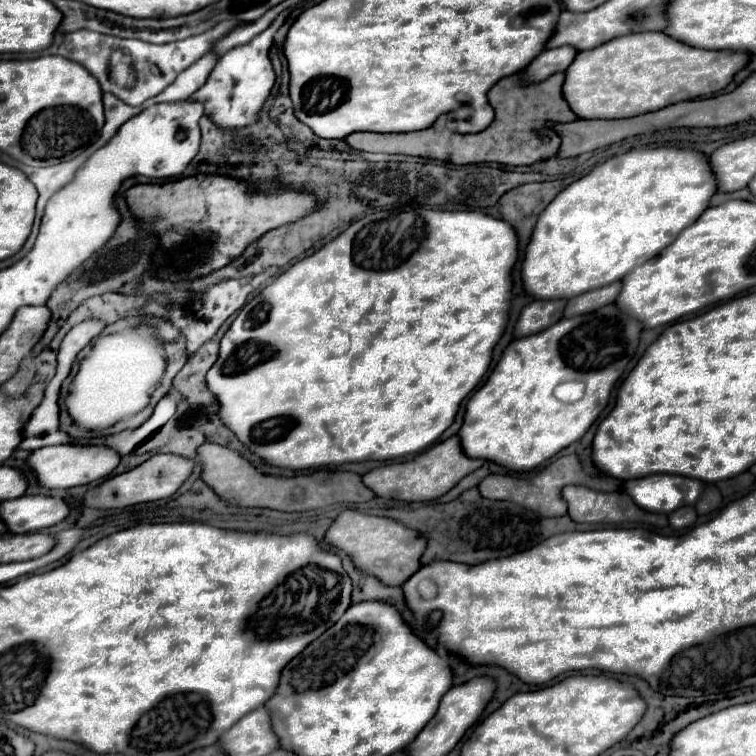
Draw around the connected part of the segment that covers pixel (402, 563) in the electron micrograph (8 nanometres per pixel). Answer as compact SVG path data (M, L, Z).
M343 510L327 530L327 542L347 552L355 566L377 576L383 584L399 586L407 582L421 568L421 554L427 548L427 540L421 538L413 528L393 520L369 516L357 510Z

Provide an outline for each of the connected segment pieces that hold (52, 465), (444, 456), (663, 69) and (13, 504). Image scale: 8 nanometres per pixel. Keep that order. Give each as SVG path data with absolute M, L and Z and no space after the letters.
M59 444L59 446L45 446L39 448L29 456L29 466L35 470L39 484L51 490L57 488L71 488L83 486L95 480L107 478L119 464L121 456L111 446L87 446L87 444Z
M451 436L431 446L429 450L417 454L413 460L393 462L393 464L373 468L371 472L363 476L363 482L367 488L371 488L377 496L383 496L383 498L395 498L395 500L405 500L405 502L427 502L427 500L437 500L445 492L449 492L461 478L475 472L483 464L485 460L465 456L461 448L461 438Z
M641 32L637 36L623 36L621 40L613 40L609 44L603 44L601 48L595 48L593 52L581 52L581 56L577 56L573 60L573 64L565 70L565 84L563 84L563 92L565 92L565 100L569 102L569 106L573 108L573 112L577 112L579 118L629 118L629 116L637 116L643 112L653 112L659 108L665 108L669 104L675 104L679 100L693 100L693 98L701 98L701 96L709 96L709 94L717 94L721 92L731 80L733 76L743 70L749 64L749 54L745 50L701 50L701 48L693 48L683 44L681 40L673 40L671 36L663 34L663 32Z
M21 496L1 502L1 520L9 524L11 534L37 532L41 528L63 522L69 514L69 506L57 496Z

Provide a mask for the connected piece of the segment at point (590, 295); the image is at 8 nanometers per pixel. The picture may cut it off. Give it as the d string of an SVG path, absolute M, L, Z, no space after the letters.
M613 282L613 284L607 284L605 288L595 288L595 290L581 294L581 296L575 296L567 302L563 318L577 316L581 312L593 312L593 310L597 310L609 302L615 302L619 292L621 292L621 282Z

